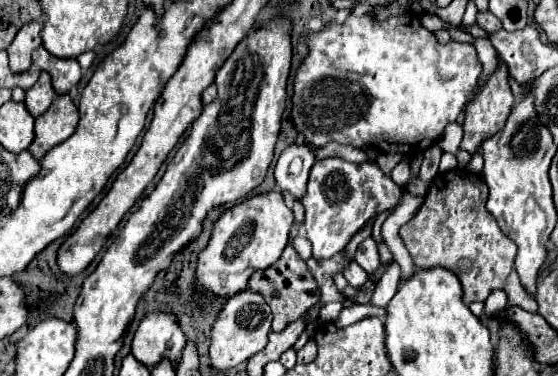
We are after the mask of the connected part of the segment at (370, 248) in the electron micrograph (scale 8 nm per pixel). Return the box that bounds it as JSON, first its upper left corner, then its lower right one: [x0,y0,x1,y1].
[354,237,380,275]

